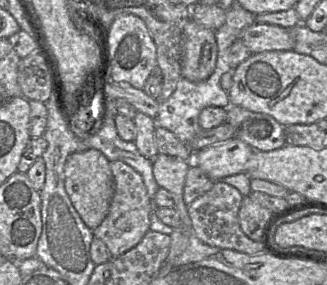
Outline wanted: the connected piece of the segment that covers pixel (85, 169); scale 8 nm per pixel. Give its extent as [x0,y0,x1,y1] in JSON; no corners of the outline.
[65,149,114,230]

